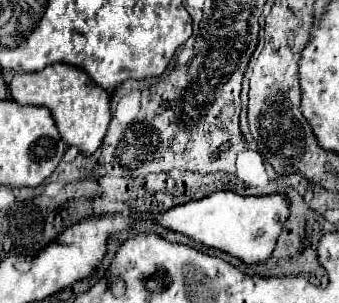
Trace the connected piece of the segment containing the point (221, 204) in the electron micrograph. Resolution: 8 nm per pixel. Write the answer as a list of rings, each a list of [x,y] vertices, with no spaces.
[[[232,190],[214,192],[202,200],[190,200],[186,204],[178,204],[162,214],[154,214],[152,222],[164,226],[172,232],[194,238],[196,242],[228,252],[240,258],[244,264],[260,264],[272,256],[278,234],[282,232],[282,224],[288,218],[288,198],[282,194],[272,196],[240,196]]]

